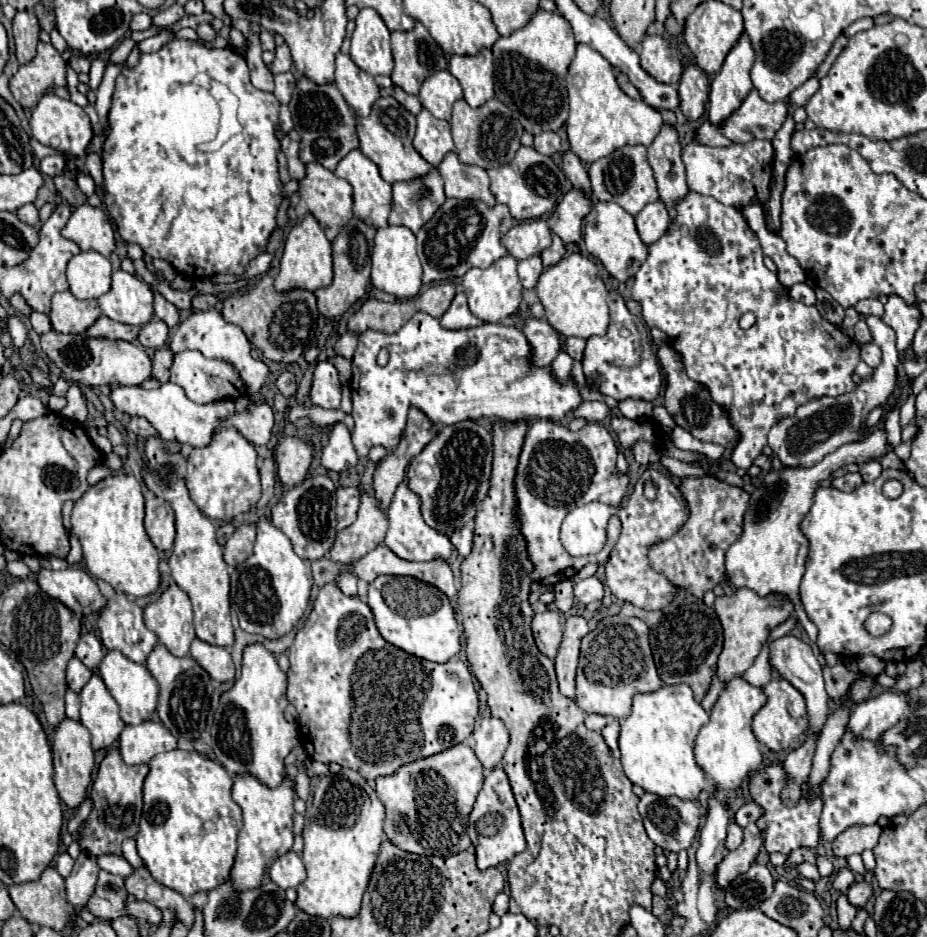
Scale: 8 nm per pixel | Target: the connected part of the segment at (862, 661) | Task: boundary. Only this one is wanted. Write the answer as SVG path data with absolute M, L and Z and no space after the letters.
M862 656L862 658L858 658L858 668L866 676L876 676L876 674L884 672L886 664L884 664L884 660L880 660L876 656Z

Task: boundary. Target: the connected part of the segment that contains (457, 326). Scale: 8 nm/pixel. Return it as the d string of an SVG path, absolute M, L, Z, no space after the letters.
M458 292L456 298L452 300L450 308L444 312L444 316L440 318L440 326L446 330L462 330L462 328L474 328L480 326L482 320L478 320L476 316L472 316L466 296L464 292Z

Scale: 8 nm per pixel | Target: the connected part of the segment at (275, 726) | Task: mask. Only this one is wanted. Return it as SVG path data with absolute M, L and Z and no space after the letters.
M256 642L244 648L240 678L230 690L222 692L210 730L210 746L218 762L230 774L250 772L270 788L276 788L282 782L284 760L290 750L300 744L298 726L284 718L284 708L288 706L286 684L286 672L280 670L274 654L266 650L264 644Z

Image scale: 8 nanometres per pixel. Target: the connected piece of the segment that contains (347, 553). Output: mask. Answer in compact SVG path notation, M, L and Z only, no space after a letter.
M360 490L360 494L358 520L346 530L338 532L330 550L330 558L342 564L352 564L374 550L380 542L384 542L388 530L386 512L378 508L378 500L374 498L372 490Z

